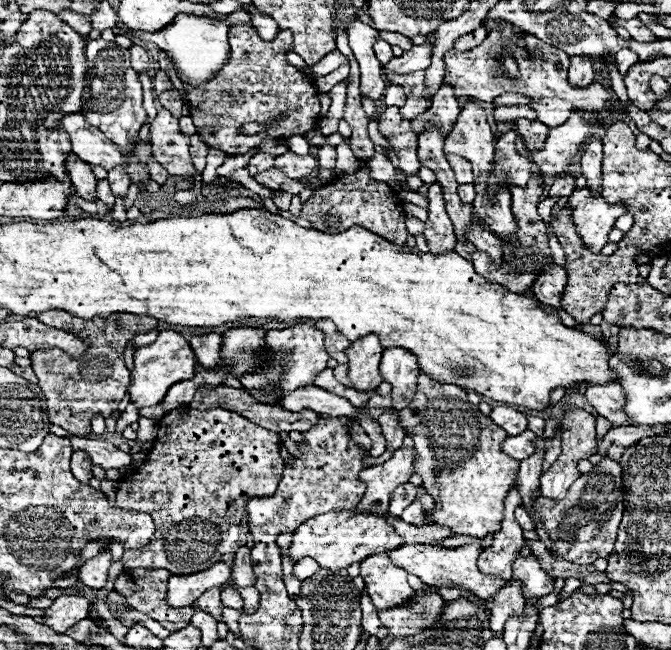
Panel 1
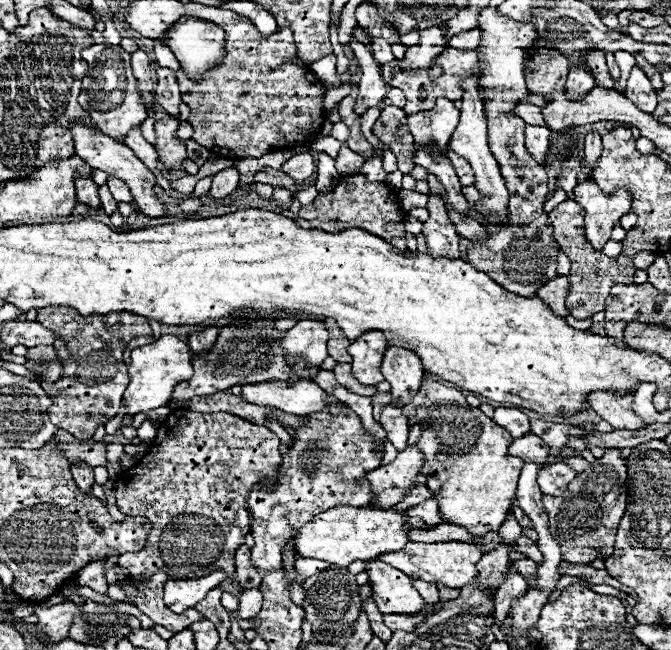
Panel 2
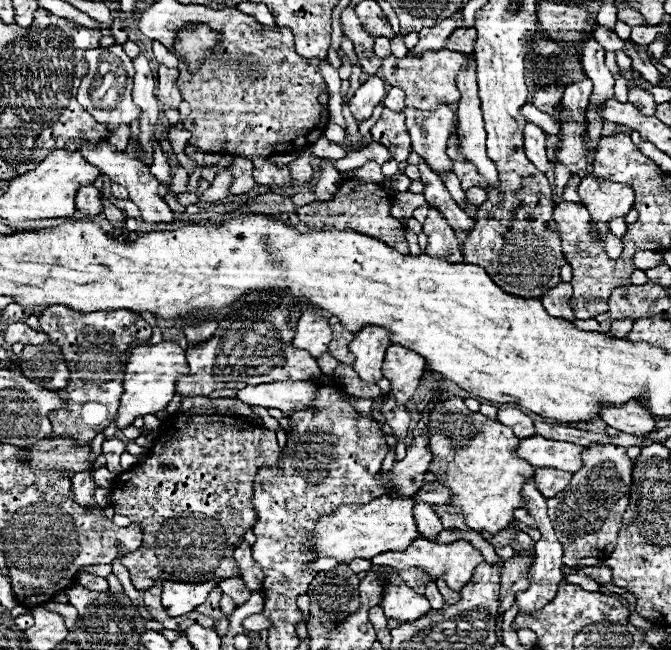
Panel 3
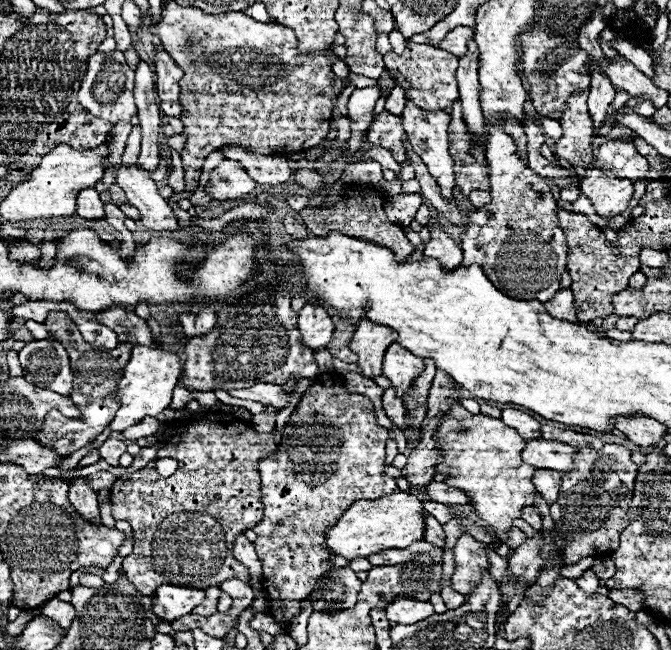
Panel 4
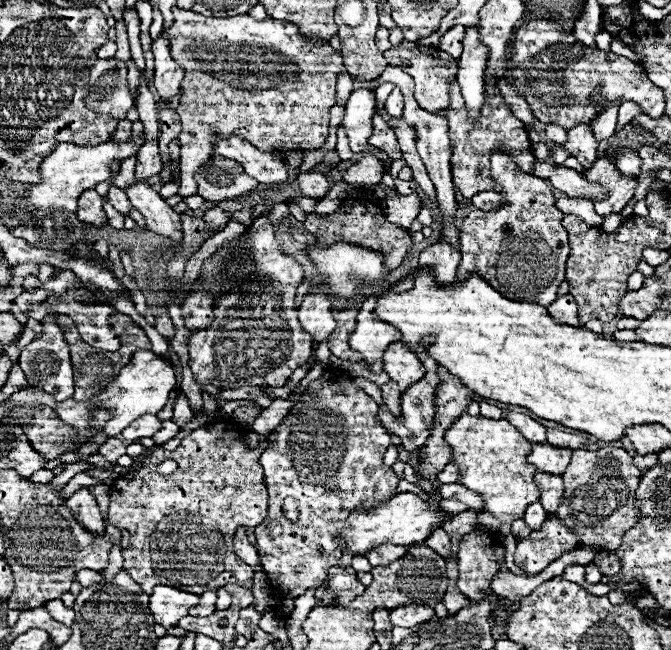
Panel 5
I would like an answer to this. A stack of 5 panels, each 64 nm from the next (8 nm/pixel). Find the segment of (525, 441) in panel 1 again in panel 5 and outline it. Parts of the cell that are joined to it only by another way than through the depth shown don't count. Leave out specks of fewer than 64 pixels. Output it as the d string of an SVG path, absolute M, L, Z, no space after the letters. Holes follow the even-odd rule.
M532 444L530 454L526 456L526 460L530 464L534 464L540 472L552 472L562 476L566 466L570 464L570 448L556 448L546 444Z

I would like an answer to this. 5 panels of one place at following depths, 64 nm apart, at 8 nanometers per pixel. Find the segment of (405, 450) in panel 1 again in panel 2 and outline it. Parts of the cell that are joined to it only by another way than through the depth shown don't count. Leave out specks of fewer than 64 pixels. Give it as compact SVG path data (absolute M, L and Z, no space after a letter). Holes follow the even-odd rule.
M406 446L390 464L370 470L366 474L374 494L370 504L384 510L392 508L392 504L396 504L404 492L410 492L410 488L416 486L416 474L420 472L422 464L424 456L420 450L416 446Z

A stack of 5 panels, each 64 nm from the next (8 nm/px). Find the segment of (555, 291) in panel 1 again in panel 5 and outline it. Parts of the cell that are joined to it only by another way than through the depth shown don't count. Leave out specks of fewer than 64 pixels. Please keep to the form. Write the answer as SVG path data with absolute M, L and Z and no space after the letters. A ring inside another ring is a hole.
M564 294L560 298L556 298L550 306L548 306L548 314L556 320L556 322L564 322L564 324L572 324L572 326L580 326L578 322L578 310L576 310L576 302L570 294Z

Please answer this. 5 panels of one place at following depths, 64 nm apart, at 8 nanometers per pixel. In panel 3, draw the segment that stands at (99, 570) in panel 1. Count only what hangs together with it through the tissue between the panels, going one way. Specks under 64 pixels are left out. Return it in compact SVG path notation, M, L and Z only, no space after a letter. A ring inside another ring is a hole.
M82 572L78 578L76 578L76 584L88 588L88 590L94 590L94 592L108 592L108 582L106 578L100 578L100 576L94 576L90 572Z

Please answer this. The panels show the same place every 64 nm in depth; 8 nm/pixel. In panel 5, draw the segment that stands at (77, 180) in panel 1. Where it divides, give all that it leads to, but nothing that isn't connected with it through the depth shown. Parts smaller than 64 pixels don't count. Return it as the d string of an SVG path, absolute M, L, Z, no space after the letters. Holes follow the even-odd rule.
M84 190L78 198L76 216L82 222L90 222L94 226L104 226L106 214L104 214L104 208L102 208L102 196L98 196L94 190Z

